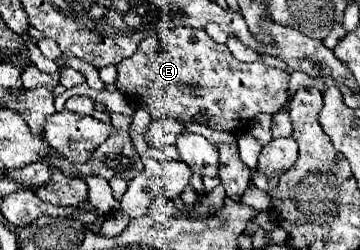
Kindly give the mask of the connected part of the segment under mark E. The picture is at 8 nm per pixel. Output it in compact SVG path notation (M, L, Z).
M180 26L174 30L164 30L160 34L148 36L140 42L136 54L122 60L116 68L118 68L118 78L114 82L116 90L132 98L133 103L138 101L141 106L146 106L152 120L158 120L160 116L172 116L180 122L198 122L212 130L234 134L246 133L246 124L256 114L260 112L276 114L288 100L286 88L290 74L286 70L266 68L262 62L240 62L230 54L226 44L214 42L204 30L196 28Z

